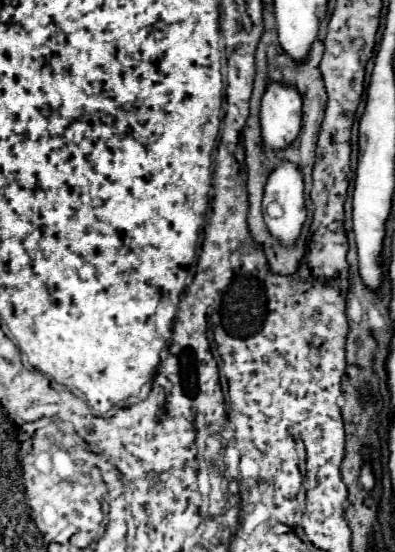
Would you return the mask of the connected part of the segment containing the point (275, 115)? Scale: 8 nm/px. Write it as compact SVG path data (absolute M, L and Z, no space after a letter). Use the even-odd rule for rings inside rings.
M270 83L260 107L262 145L266 151L282 151L294 143L302 127L302 97L294 87Z

